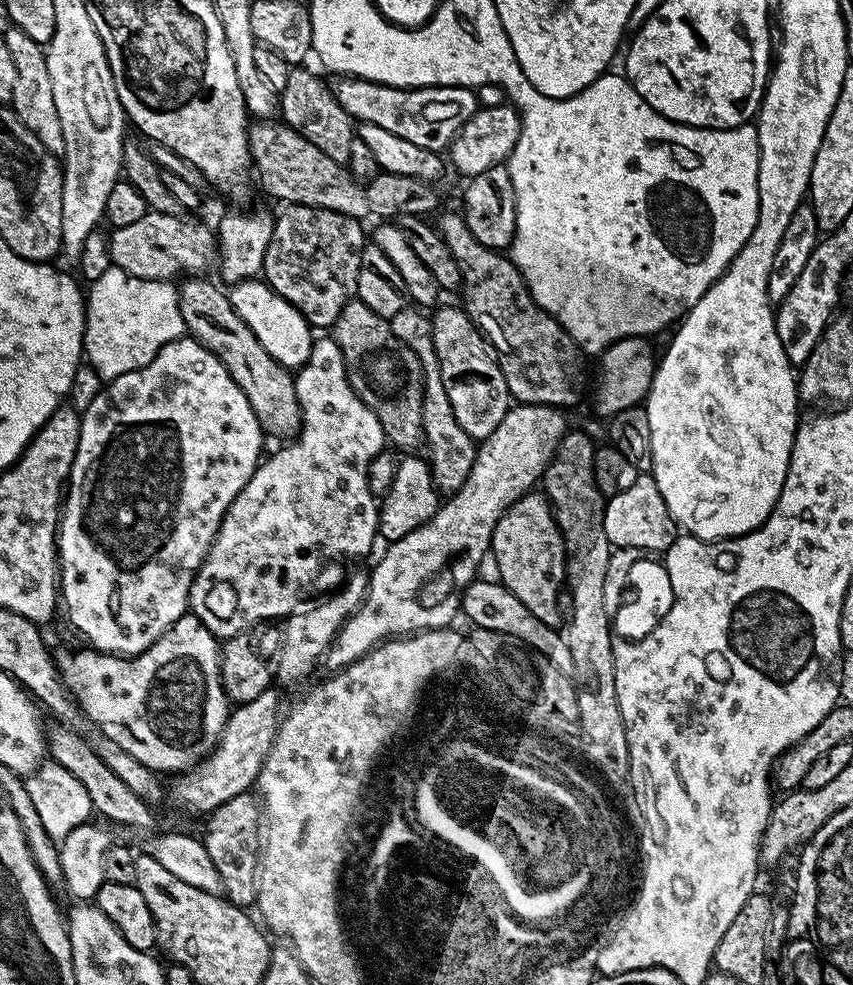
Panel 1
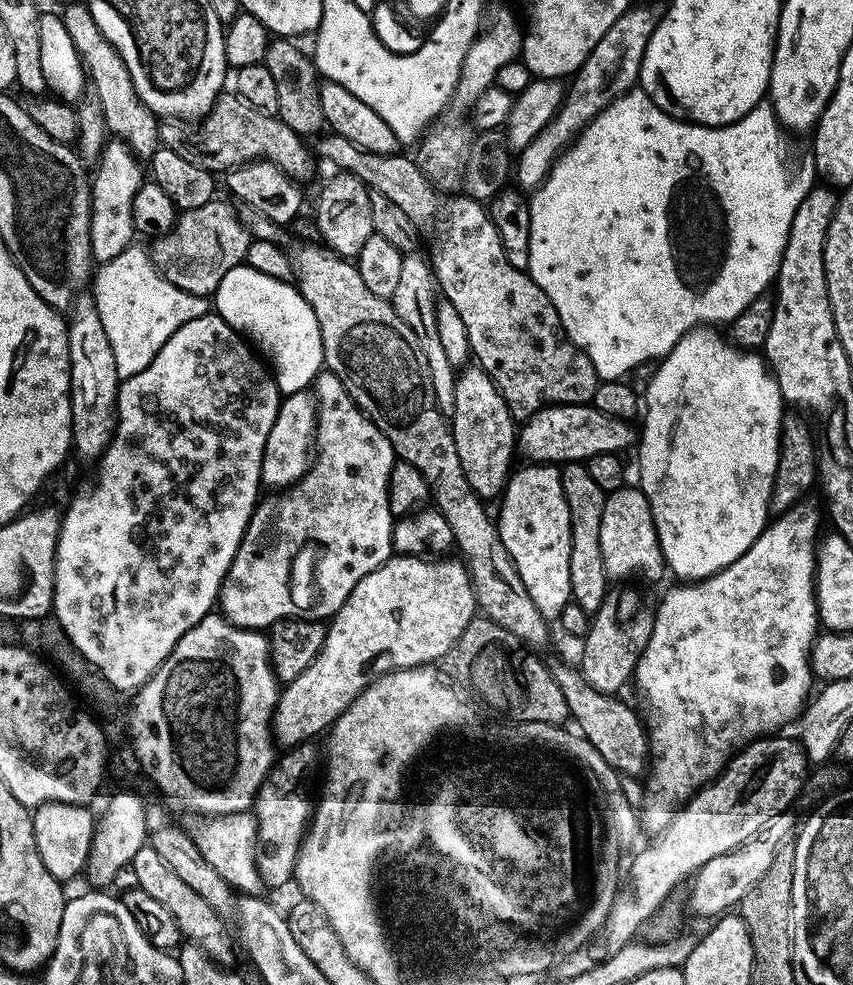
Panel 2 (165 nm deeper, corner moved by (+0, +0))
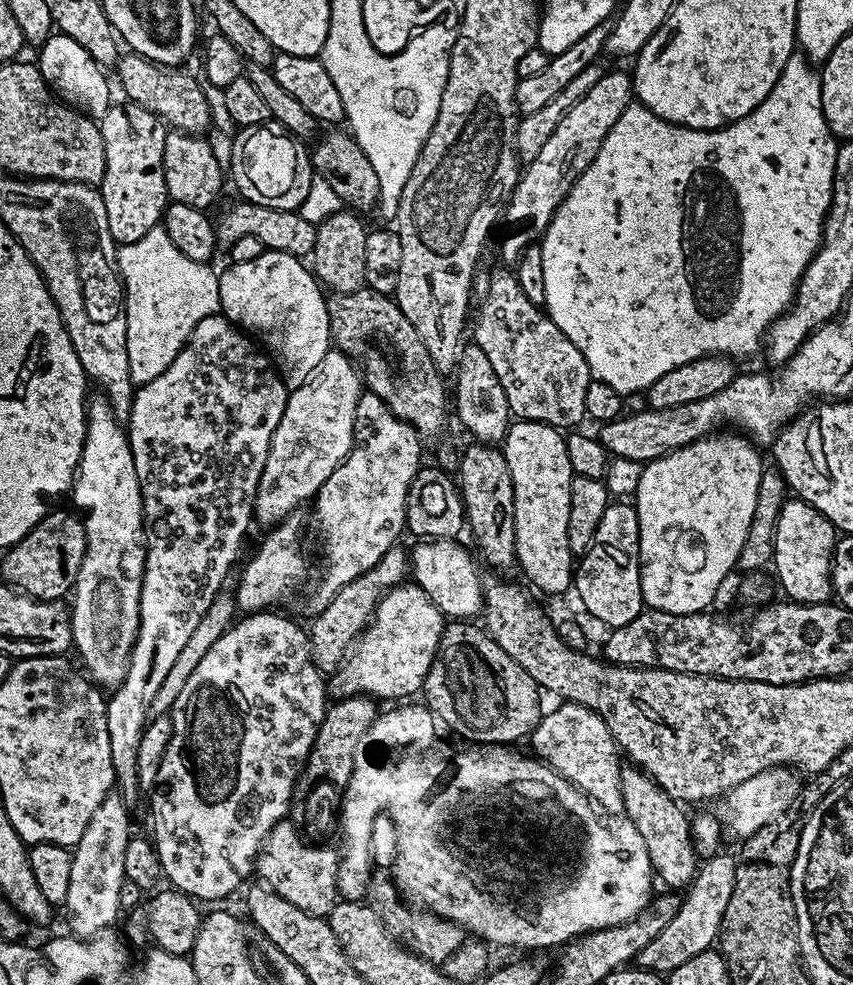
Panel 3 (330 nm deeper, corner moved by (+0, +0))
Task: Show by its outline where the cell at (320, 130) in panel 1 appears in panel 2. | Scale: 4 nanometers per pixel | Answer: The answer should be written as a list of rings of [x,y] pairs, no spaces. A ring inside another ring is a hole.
[[[272,38],[268,41],[268,49],[263,63],[266,70],[274,77],[278,86],[278,115],[290,130],[294,130],[302,138],[315,137],[325,131],[324,115],[322,114],[322,98],[320,97],[321,81],[318,79],[313,57],[308,56],[299,48],[292,38]]]

